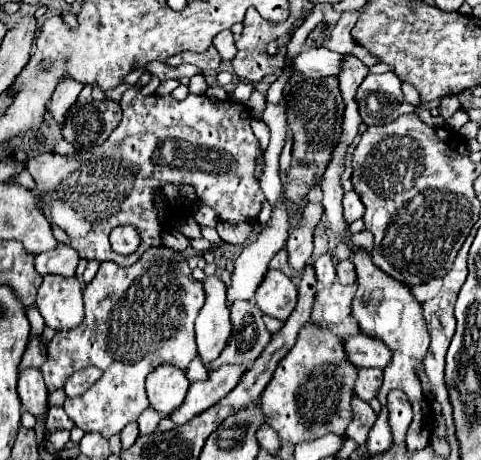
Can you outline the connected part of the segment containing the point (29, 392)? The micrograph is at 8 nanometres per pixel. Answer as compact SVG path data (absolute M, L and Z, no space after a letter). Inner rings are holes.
M27 369L19 377L17 393L21 399L21 405L35 415L37 419L43 419L47 413L47 387L43 383L43 375L39 369Z

